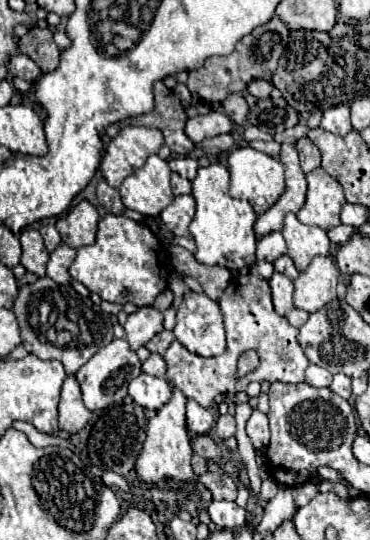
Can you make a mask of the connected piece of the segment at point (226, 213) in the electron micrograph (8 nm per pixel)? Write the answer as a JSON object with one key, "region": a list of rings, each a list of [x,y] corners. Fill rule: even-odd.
{"region":[[[211,163],[199,167],[193,181],[193,197],[197,201],[195,217],[189,225],[193,241],[197,243],[195,259],[205,265],[221,265],[231,273],[239,273],[255,261],[257,237],[253,223],[257,219],[253,207],[243,199],[233,199],[229,195],[229,169],[223,163]]]}

